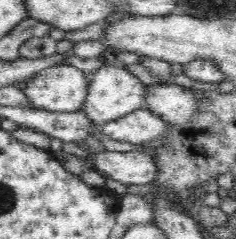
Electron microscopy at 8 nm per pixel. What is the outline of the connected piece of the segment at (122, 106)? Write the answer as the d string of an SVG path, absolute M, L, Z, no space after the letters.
M114 62L97 69L92 81L88 84L87 96L82 108L84 116L102 126L106 122L117 120L135 110L143 109L144 95L147 94L148 87L143 85L143 81L131 73L131 70Z

